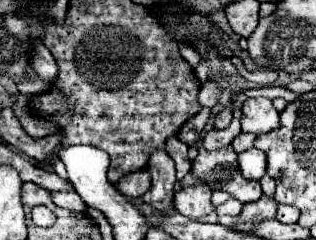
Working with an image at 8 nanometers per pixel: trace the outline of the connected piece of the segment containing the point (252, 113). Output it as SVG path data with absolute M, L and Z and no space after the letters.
M255 97L241 105L241 129L243 133L263 135L279 127L279 113L275 111L271 99Z

